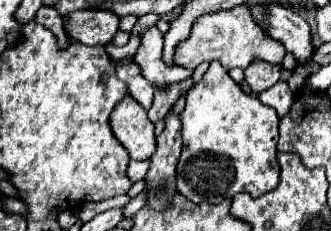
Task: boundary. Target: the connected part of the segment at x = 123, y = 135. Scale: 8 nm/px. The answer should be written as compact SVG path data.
M125 96L111 114L111 128L115 138L127 148L133 160L151 158L155 152L155 126L147 118L147 110Z

